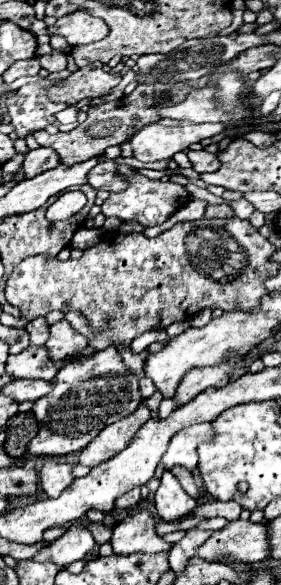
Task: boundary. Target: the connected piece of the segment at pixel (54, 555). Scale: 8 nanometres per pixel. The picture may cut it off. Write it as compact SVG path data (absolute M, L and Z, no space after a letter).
M84 526L70 528L62 538L46 544L40 552L32 558L36 562L54 562L56 566L68 566L76 560L82 560L86 552L96 546L92 534Z

